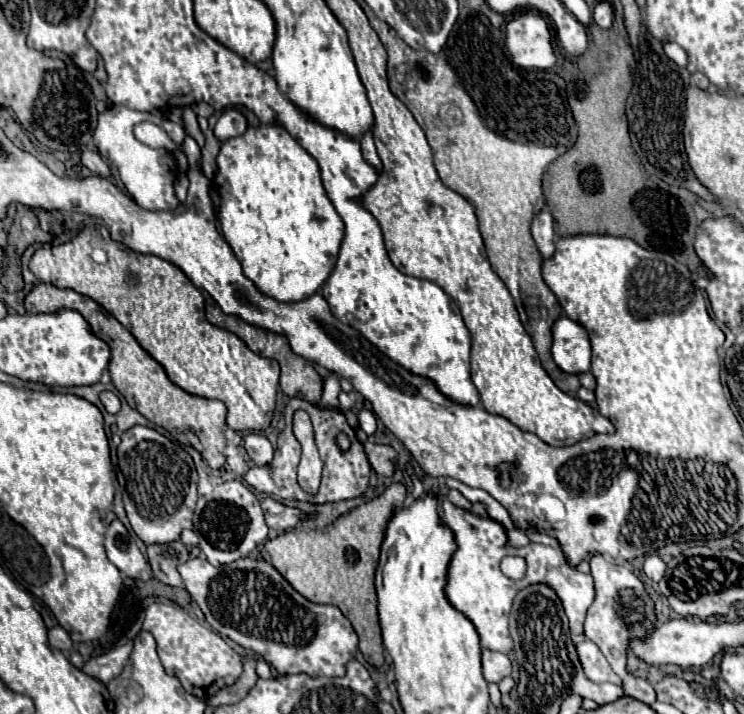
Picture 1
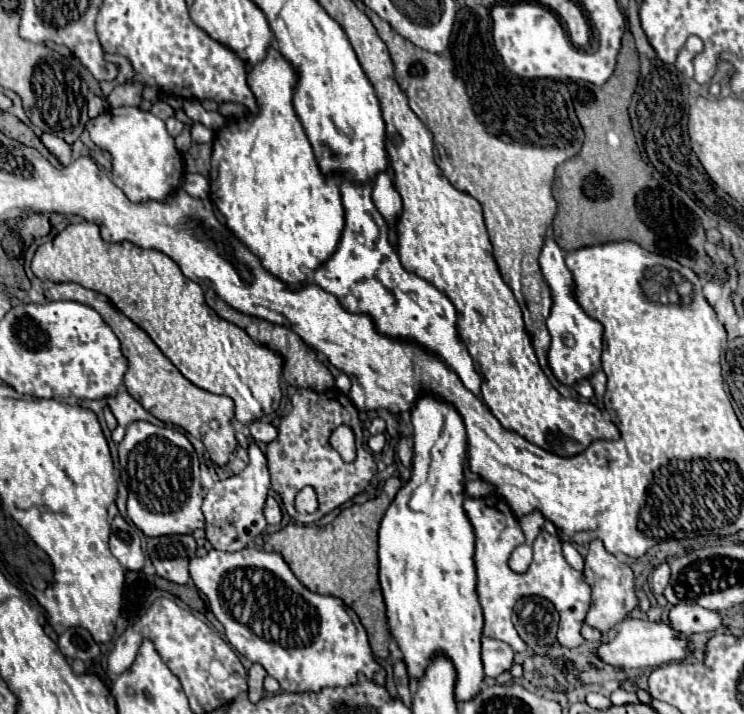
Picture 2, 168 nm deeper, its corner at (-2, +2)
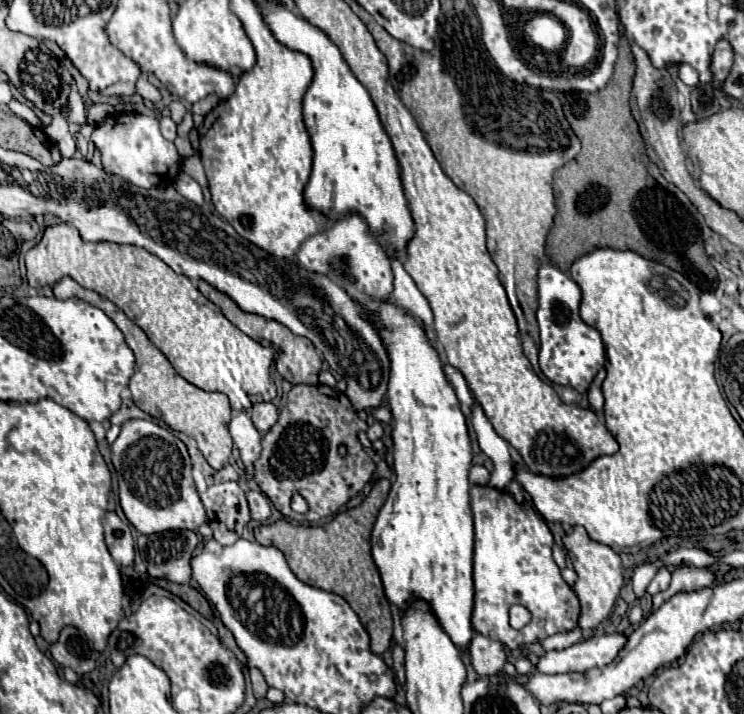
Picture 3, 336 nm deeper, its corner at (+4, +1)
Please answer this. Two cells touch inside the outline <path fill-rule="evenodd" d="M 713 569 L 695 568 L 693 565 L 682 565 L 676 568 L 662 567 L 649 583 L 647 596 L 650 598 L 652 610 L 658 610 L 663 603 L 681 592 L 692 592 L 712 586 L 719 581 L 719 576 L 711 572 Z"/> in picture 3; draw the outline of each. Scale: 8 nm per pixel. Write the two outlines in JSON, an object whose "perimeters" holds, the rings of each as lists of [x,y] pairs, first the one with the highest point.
{"perimeters":[[[[682,565],[672,570],[672,580],[667,590],[662,590],[658,594],[650,598],[652,610],[658,610],[663,603],[668,602],[671,597],[681,592],[692,592],[693,590],[700,590],[712,586],[719,581],[719,576],[711,572],[713,569],[695,568],[693,565]]],[[[662,567],[657,571],[651,583],[649,583],[647,591],[647,596],[649,598],[653,597],[653,595],[658,594],[658,592],[662,592],[662,590],[667,590],[670,586],[670,582],[672,580],[672,570],[671,568]]]]}

